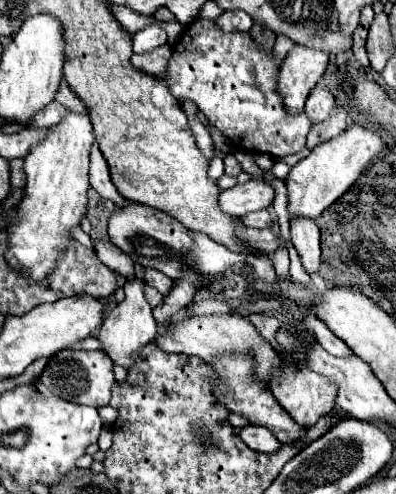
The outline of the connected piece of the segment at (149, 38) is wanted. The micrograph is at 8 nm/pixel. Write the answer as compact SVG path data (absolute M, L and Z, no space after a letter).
M157 23L137 31L133 35L133 51L135 53L147 53L147 51L153 51L155 47L167 43L167 33L163 27L159 27Z

